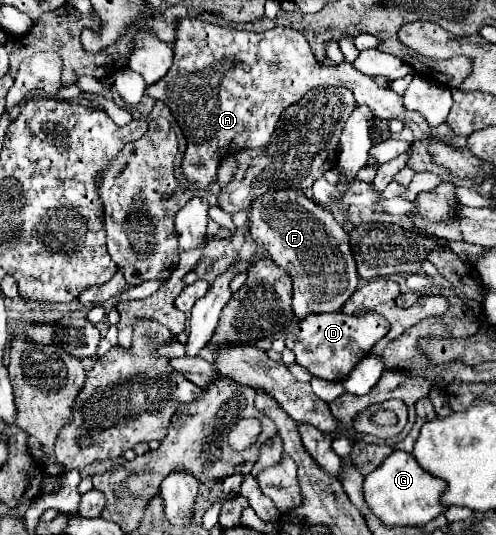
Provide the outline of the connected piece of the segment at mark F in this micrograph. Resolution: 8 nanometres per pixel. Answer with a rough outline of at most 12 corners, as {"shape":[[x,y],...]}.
{"shape":[[298,189],[256,197],[250,237],[294,281],[292,311],[358,289],[342,223]]}

